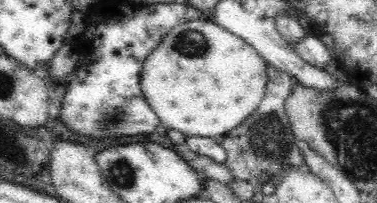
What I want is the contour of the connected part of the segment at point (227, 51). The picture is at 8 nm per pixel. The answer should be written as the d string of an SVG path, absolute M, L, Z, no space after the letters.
M197 19L173 27L151 51L143 63L141 87L163 127L177 129L187 137L227 137L263 103L267 63L243 37L223 29L213 19Z

